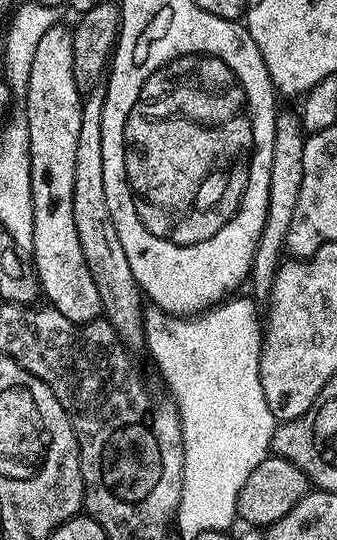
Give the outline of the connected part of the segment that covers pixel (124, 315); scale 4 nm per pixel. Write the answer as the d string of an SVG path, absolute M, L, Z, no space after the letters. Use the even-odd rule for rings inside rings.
M94 89L82 99L80 116L80 140L76 140L76 168L72 180L72 218L76 224L76 236L80 236L80 248L92 280L96 280L96 292L100 292L102 314L105 321L116 328L123 342L131 348L141 347L144 295L132 276L128 256L124 256L124 244L116 236L116 224L108 212L108 200L104 196L104 100L105 89Z

